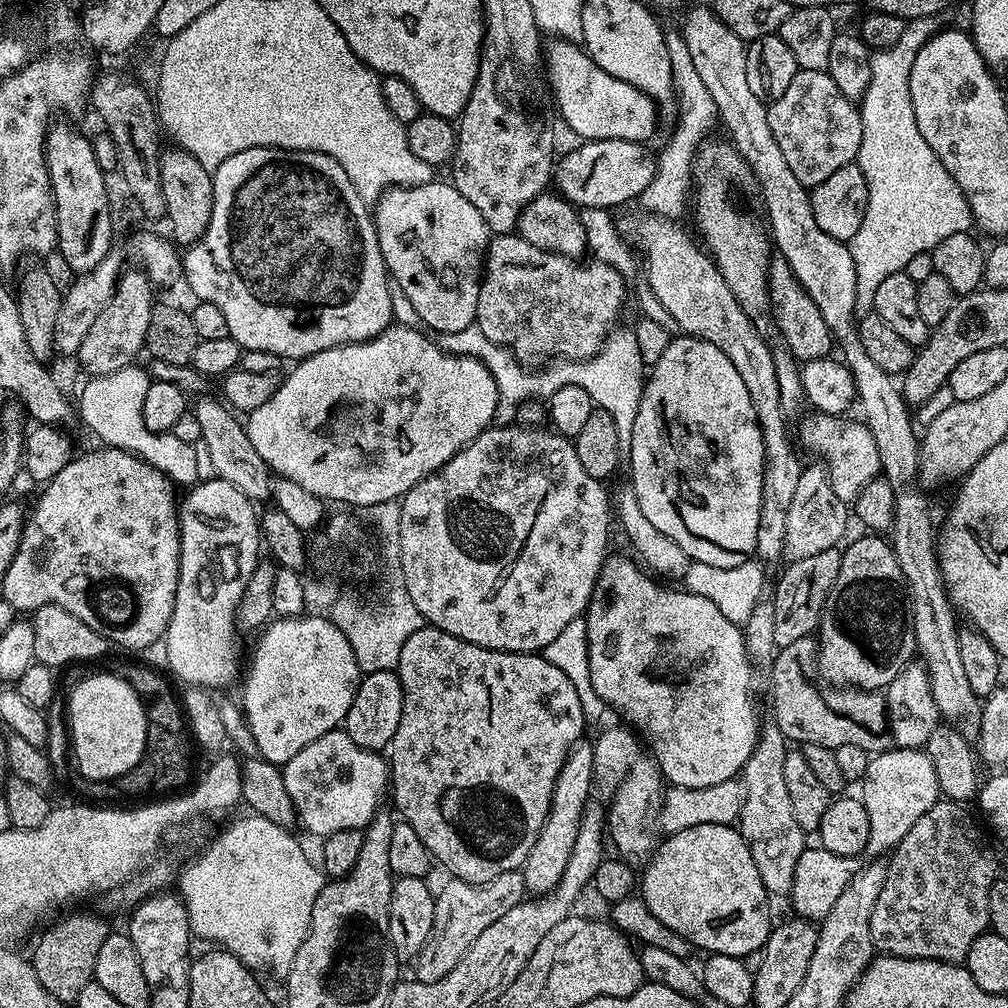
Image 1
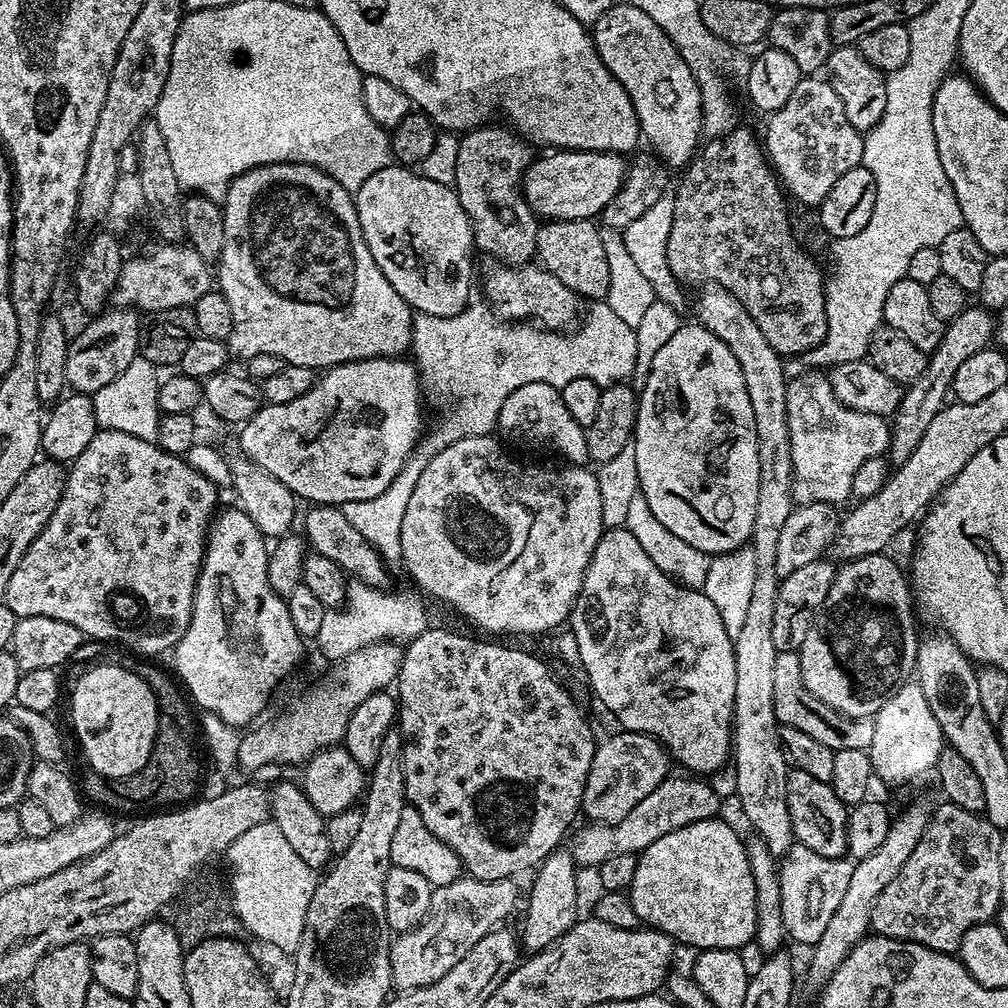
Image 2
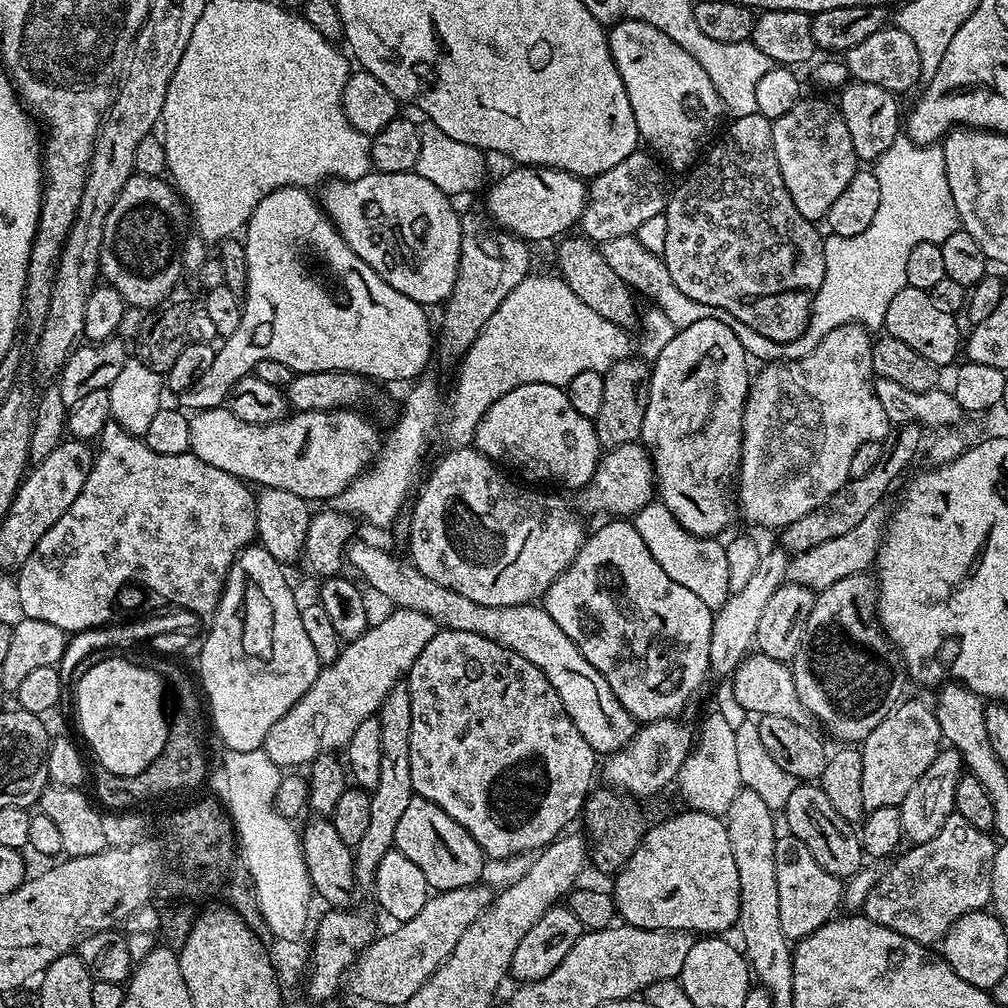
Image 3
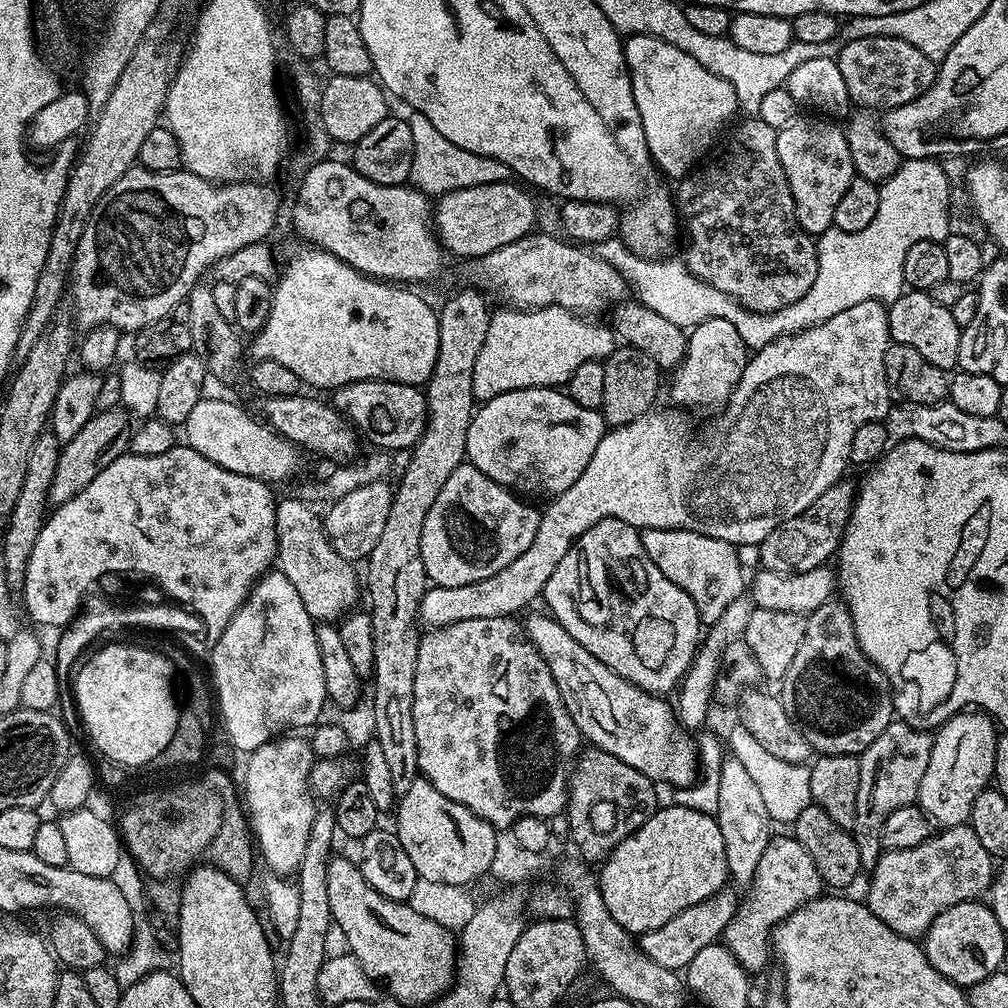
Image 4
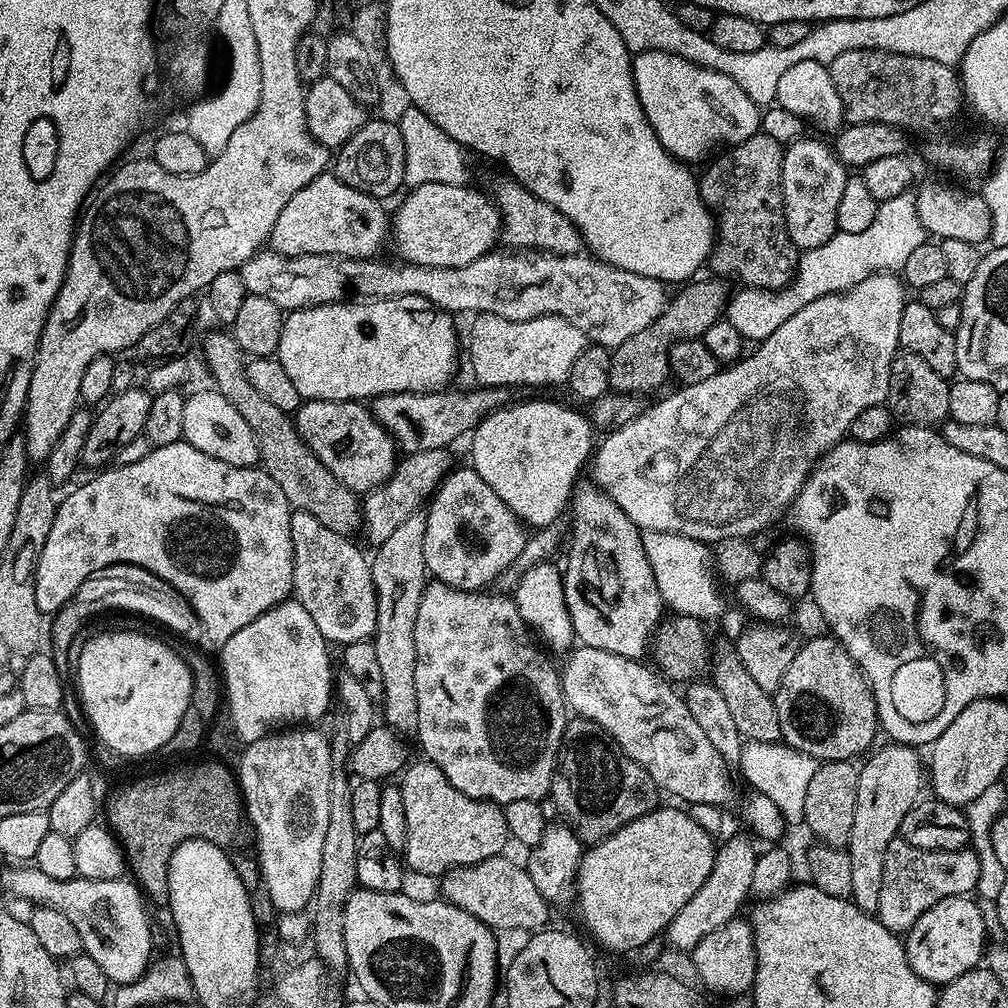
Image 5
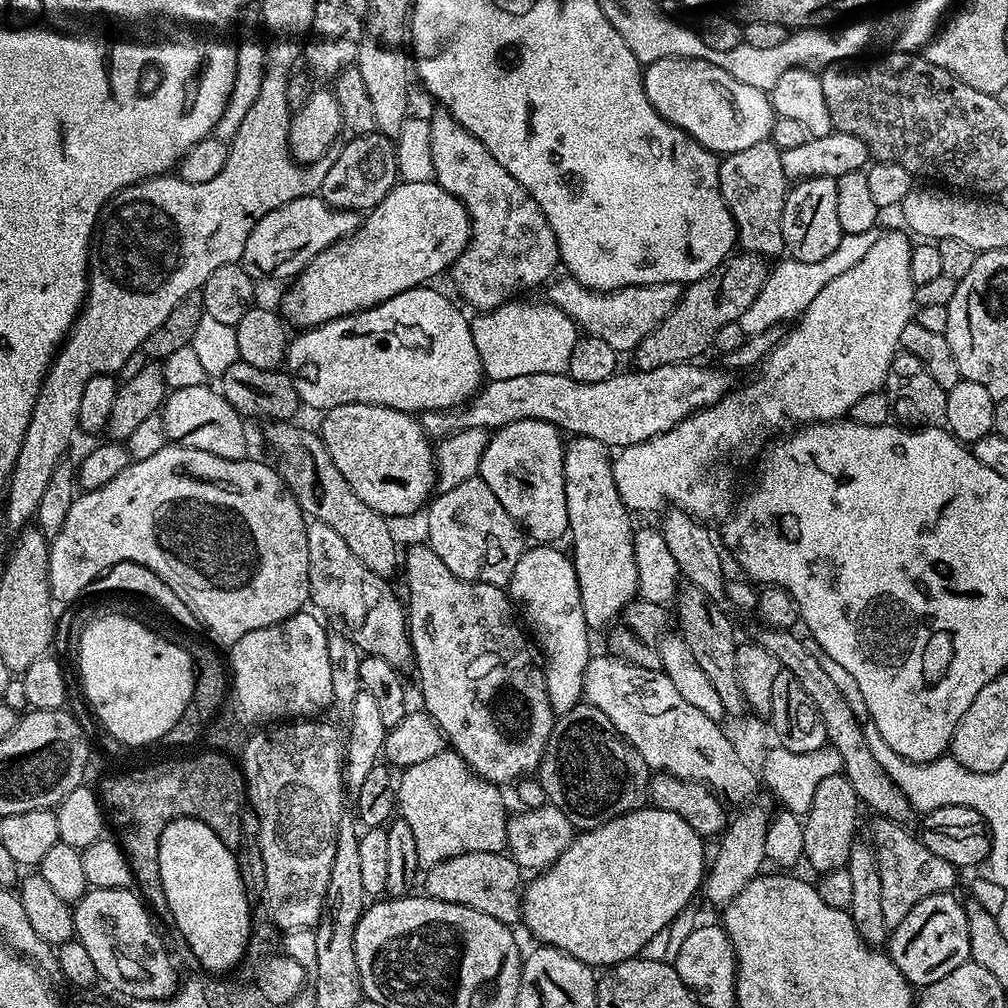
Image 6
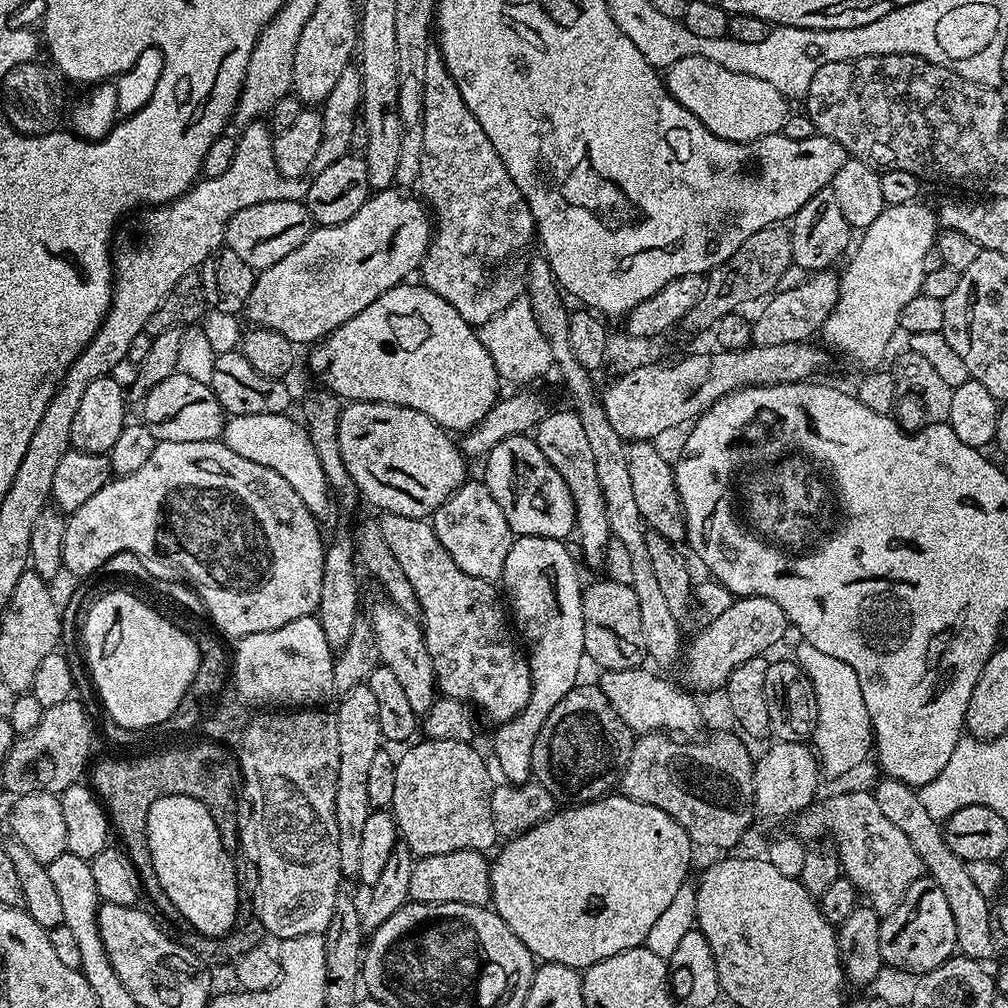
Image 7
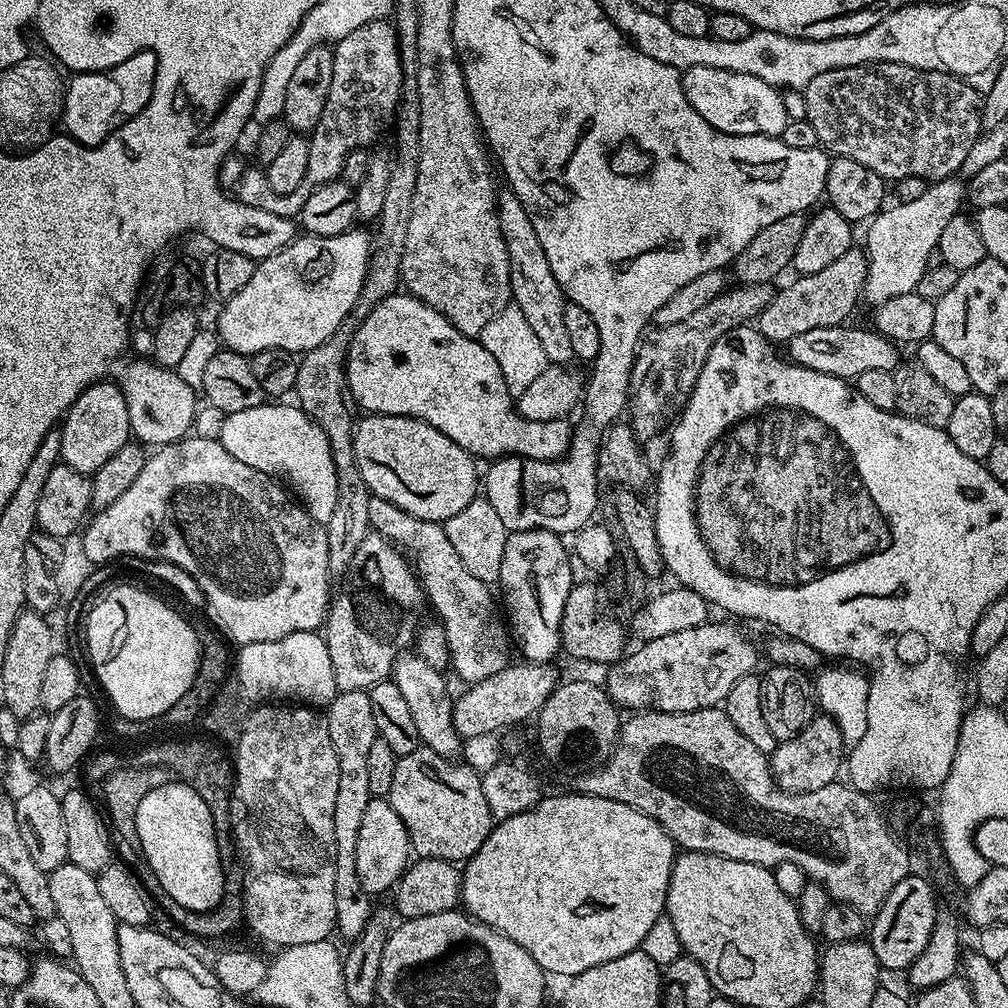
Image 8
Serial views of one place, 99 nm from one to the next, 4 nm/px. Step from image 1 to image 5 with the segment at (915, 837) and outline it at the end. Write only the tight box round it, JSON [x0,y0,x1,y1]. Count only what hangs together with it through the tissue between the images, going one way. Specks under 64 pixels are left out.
[875,838,980,933]

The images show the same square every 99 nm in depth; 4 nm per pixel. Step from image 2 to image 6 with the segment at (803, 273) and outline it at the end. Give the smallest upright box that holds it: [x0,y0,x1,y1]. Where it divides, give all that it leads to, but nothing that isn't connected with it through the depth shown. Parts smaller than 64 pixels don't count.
[719,140,788,255]

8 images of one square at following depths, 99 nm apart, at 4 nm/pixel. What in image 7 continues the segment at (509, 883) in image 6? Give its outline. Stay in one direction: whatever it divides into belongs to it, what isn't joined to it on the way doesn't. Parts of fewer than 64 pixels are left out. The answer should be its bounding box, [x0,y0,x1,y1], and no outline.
[409,852,492,908]

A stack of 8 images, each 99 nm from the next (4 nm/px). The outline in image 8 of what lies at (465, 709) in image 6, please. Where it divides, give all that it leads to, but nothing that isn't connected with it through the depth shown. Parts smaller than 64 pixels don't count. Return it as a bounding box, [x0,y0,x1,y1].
[369,499,510,685]

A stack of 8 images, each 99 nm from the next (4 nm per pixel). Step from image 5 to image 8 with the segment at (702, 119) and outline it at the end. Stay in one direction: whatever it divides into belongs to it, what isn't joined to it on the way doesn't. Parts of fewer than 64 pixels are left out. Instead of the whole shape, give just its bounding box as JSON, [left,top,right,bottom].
[683,66,788,137]

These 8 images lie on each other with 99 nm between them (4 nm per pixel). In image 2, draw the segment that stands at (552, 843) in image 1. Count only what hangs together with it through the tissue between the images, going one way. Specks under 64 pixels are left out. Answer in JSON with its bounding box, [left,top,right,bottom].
[522,846,578,954]

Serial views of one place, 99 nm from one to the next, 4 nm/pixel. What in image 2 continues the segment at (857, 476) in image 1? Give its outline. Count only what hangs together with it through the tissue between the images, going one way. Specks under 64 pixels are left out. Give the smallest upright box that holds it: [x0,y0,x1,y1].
[786,370,890,506]

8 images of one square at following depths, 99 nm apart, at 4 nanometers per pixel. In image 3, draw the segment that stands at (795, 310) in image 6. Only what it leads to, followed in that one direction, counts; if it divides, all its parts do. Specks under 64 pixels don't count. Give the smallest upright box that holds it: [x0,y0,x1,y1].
[731,142,960,361]

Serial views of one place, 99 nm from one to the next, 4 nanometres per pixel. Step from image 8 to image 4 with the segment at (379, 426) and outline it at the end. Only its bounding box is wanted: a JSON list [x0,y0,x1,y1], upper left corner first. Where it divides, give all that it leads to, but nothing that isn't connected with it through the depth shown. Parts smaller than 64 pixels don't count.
[264,394,358,466]

